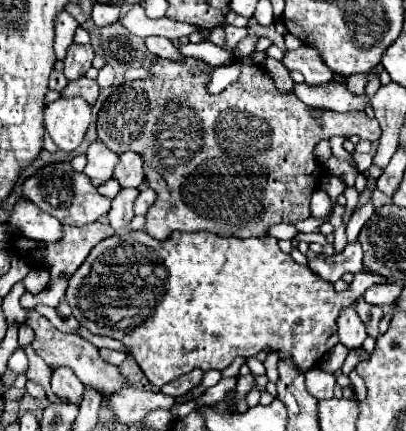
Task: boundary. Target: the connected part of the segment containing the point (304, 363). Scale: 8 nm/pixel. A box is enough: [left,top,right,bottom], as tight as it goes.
[65,230,389,388]

